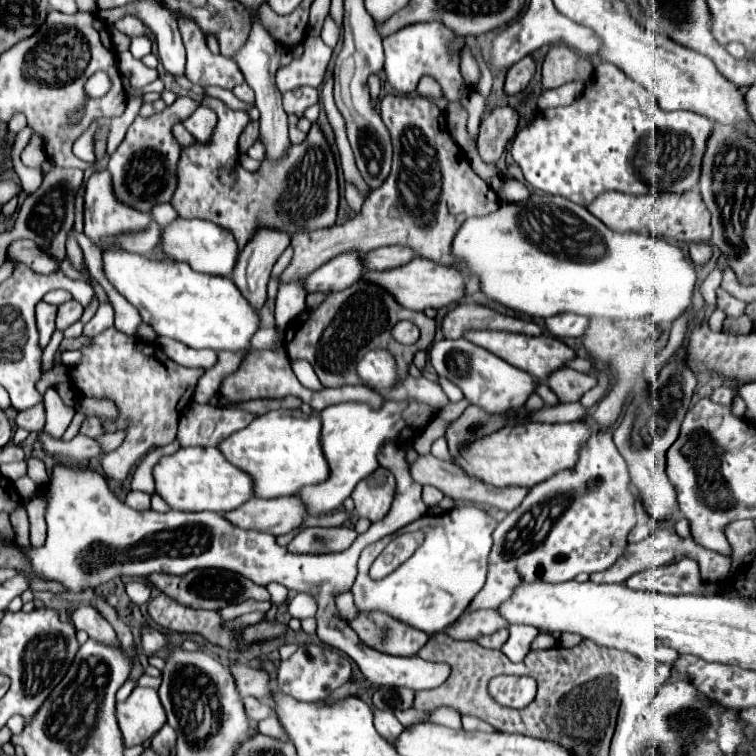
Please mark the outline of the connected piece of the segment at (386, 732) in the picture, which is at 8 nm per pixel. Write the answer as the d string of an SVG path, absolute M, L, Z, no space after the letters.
M372 707L372 711L374 711L374 727L378 729L378 733L384 737L384 739L388 739L390 743L402 733L402 723L394 717L394 713L390 713L390 711L384 711L384 709L376 709L376 707Z

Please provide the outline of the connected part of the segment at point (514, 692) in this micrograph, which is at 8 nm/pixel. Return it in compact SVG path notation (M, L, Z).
M498 675L490 681L490 695L498 699L504 707L526 707L536 697L536 681L530 677Z

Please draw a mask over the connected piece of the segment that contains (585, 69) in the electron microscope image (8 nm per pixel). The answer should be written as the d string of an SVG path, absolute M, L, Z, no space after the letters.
M558 45L552 47L542 65L542 83L544 89L556 89L570 81L590 81L594 67L588 59L578 57L570 47Z

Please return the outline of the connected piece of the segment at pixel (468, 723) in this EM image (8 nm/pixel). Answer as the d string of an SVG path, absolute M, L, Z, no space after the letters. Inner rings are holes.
M464 715L462 723L464 723L464 729L468 729L468 731L486 731L486 729L490 729L490 725L486 721L482 721L474 715Z

